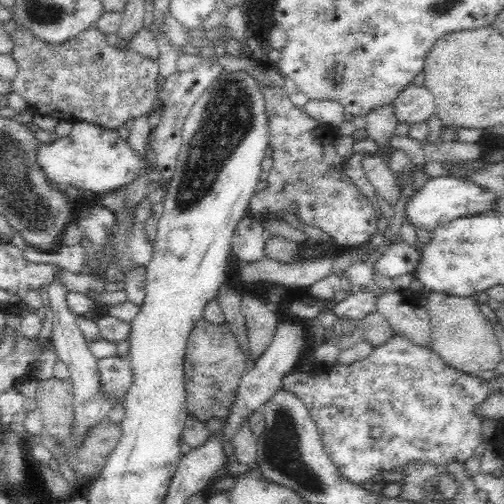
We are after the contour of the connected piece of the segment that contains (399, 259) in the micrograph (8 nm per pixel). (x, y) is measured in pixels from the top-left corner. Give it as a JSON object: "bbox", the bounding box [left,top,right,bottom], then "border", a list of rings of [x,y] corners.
{"bbox":[374,241,421,278],"border":[[[405,241],[390,245],[374,263],[376,273],[382,273],[393,278],[398,278],[408,273],[414,273],[419,266],[421,252]]]}

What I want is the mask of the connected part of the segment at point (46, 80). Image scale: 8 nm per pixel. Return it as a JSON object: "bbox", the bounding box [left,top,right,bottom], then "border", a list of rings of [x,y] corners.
{"bbox":[10,25,160,130],"border":[[[20,25],[12,36],[14,48],[11,55],[18,70],[10,82],[11,90],[24,98],[37,114],[51,116],[58,121],[84,121],[104,129],[118,130],[124,127],[127,120],[146,114],[160,95],[157,89],[157,61],[131,49],[120,50],[108,45],[105,41],[106,34],[102,34],[94,26],[60,44],[48,44]]]}

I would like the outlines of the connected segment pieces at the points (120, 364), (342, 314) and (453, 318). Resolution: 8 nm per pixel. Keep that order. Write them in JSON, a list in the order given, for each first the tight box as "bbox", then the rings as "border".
[{"bbox":[98,356,132,402],"border":[[[108,356],[98,359],[100,386],[108,399],[122,402],[132,384],[132,369],[127,359]]]},{"bbox":[329,289,377,319],"border":[[[360,289],[348,293],[347,297],[333,304],[329,309],[338,318],[363,319],[371,312],[377,310],[376,296],[371,290]]]},{"bbox":[425,292,501,376],"border":[[[430,292],[426,296],[425,307],[430,317],[430,349],[447,366],[472,376],[476,376],[482,370],[496,370],[501,349],[493,324],[480,311],[475,297]]]}]

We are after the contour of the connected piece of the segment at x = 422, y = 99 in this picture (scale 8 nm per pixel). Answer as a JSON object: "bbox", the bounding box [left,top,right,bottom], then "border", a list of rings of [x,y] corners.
{"bbox":[392,83,435,126],"border":[[[409,83],[404,90],[400,90],[392,105],[396,118],[399,120],[399,122],[405,122],[409,126],[420,123],[424,124],[424,122],[426,122],[426,120],[428,120],[428,118],[435,113],[434,97],[424,85],[416,86],[413,83]]]}

